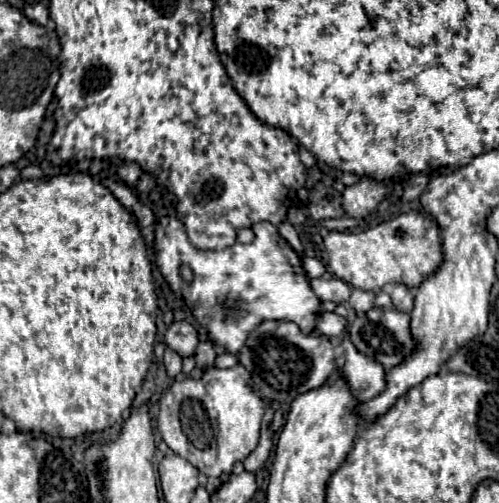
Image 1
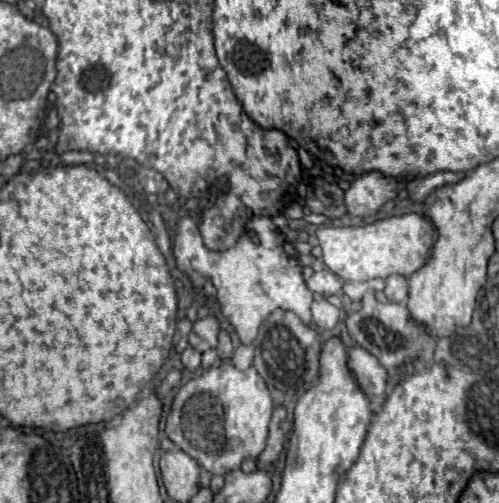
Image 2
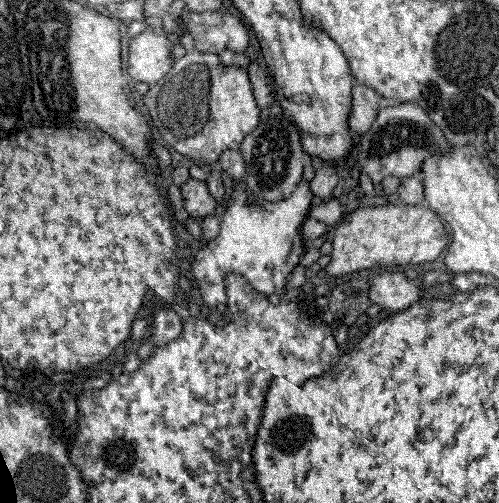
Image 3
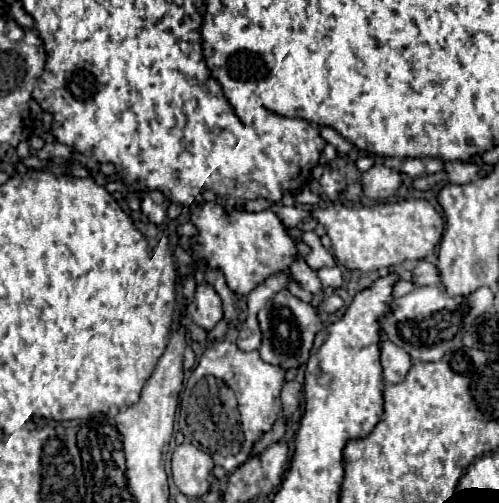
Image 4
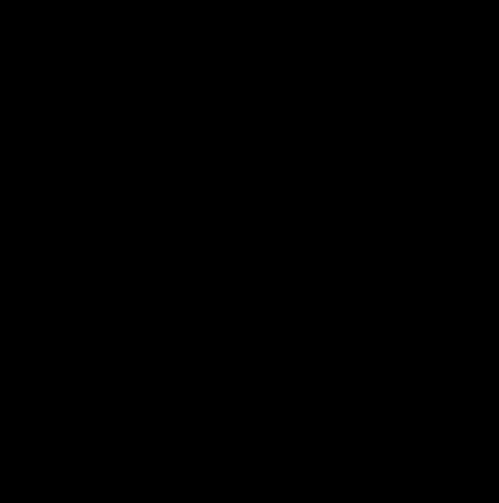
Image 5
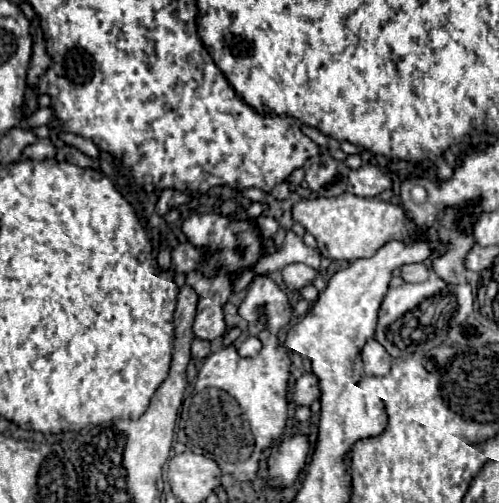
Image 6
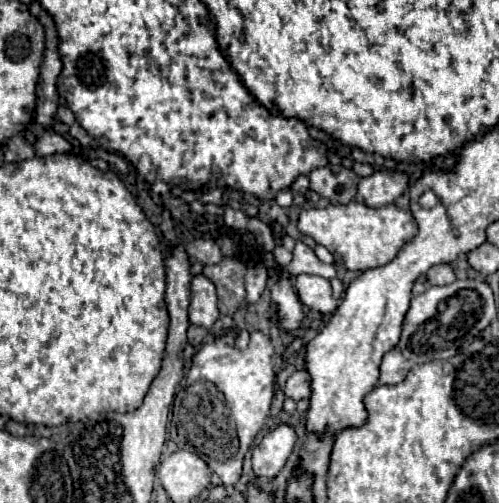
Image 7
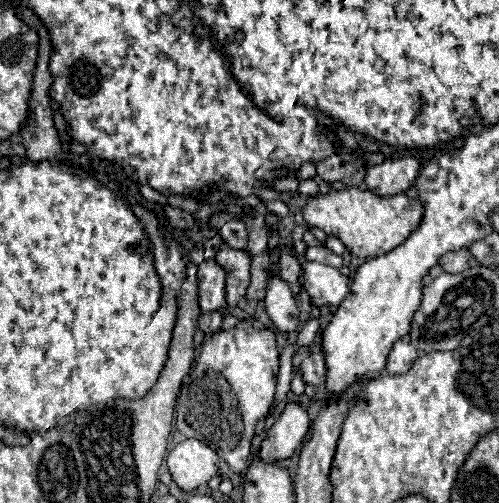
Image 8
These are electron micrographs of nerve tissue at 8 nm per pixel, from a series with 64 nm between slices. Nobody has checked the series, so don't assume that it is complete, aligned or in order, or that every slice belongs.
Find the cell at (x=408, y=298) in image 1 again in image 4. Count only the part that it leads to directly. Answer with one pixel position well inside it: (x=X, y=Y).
(x=426, y=274)

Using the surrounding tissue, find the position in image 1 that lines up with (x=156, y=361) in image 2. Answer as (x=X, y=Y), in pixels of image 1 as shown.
(x=142, y=359)

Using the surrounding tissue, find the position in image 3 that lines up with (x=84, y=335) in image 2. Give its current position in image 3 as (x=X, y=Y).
(x=77, y=212)

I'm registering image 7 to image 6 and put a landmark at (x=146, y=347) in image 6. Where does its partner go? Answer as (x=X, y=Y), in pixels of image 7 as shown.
(x=138, y=336)

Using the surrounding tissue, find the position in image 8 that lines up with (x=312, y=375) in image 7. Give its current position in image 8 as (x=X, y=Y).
(x=319, y=366)

